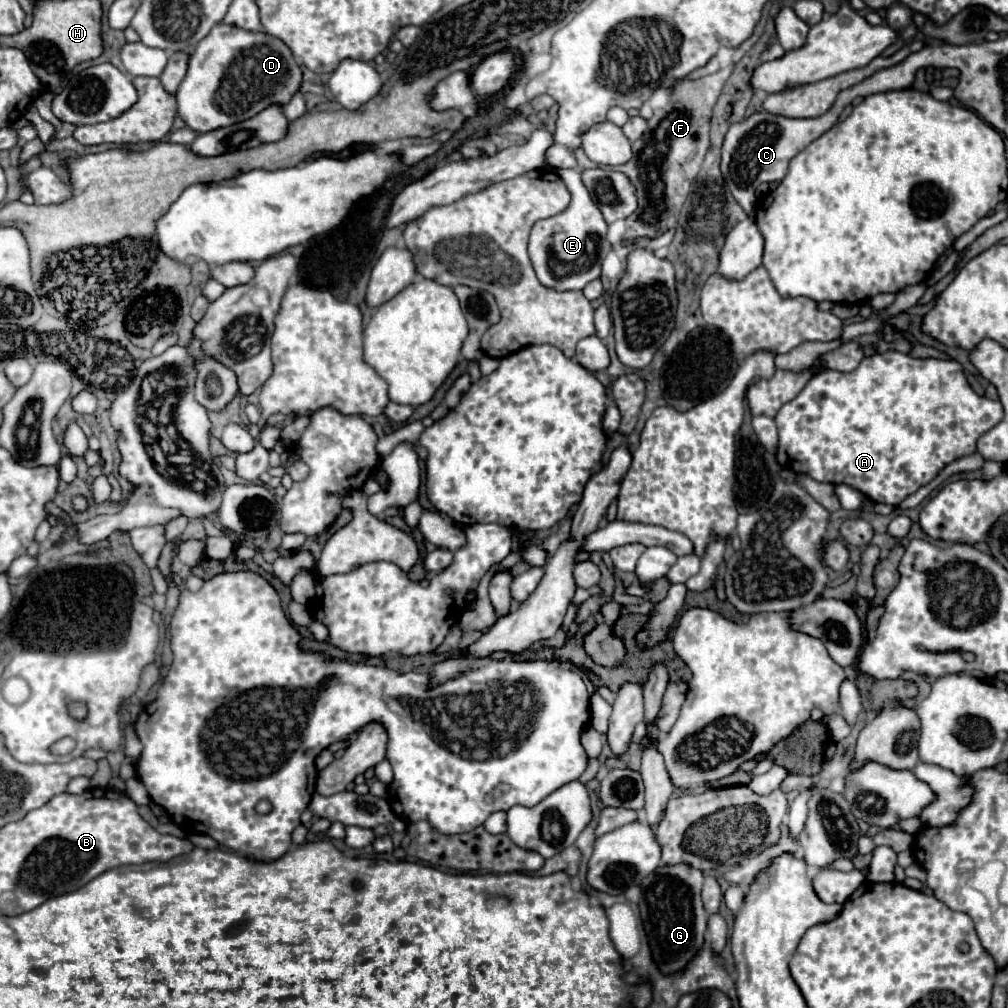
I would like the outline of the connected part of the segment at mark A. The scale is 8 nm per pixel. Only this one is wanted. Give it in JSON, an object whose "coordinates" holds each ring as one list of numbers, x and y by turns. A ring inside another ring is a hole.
{"coordinates":[[887,350,881,354,871,354,865,356,861,360,861,364,853,370,853,372,837,372,837,370,823,370,819,374,815,374,805,388,791,400,787,402,775,416,775,424,779,430,779,444,777,444,777,462,783,468,789,468,797,474,807,474,817,482,829,482,829,484,847,484,853,486,857,490,861,490,867,498,871,498,873,502,883,502,883,504,891,504,897,506,901,504,907,496,911,496,913,492,917,492,921,486,929,484,949,462,973,454,975,452,975,442,981,434,985,434,989,428,993,428,999,420,1003,418,1003,406,1001,402,989,400,989,398,981,398,979,394,975,394,975,390,969,386,961,364,957,362,945,362,945,360,935,360,935,358,913,358,909,354,901,354,897,350]]}

